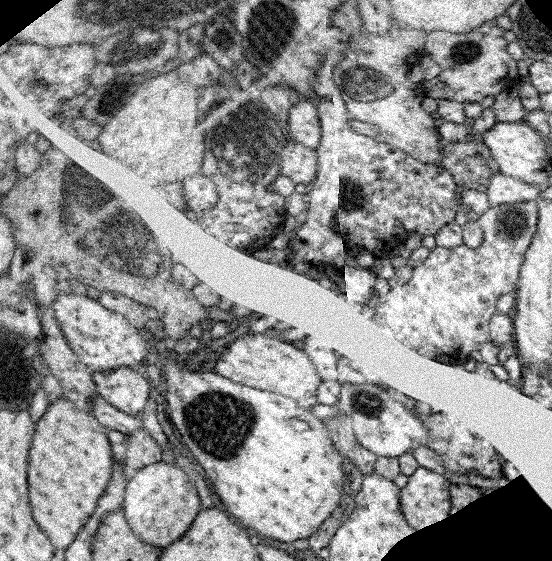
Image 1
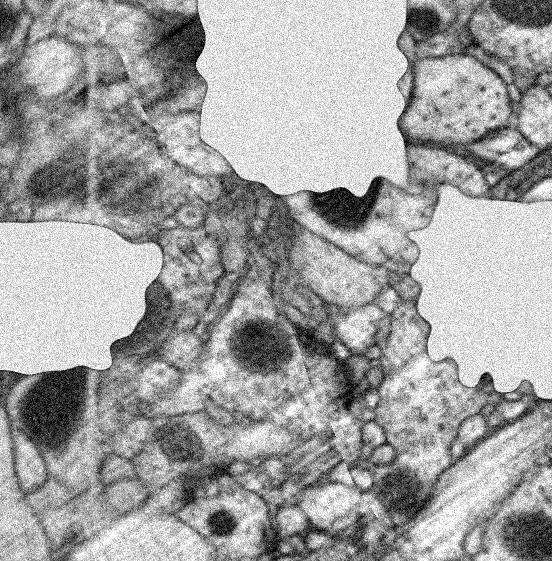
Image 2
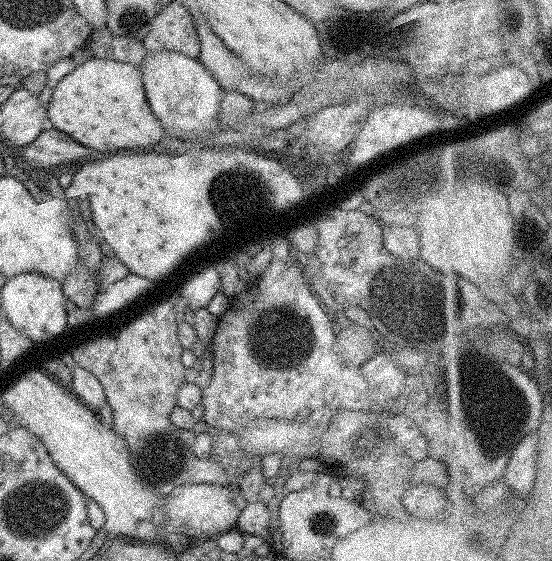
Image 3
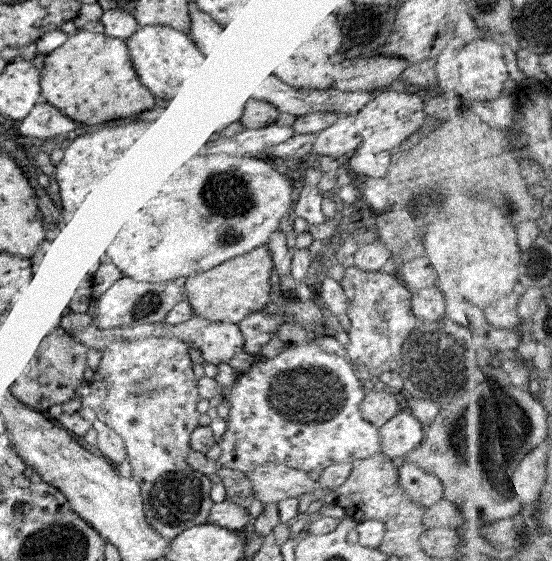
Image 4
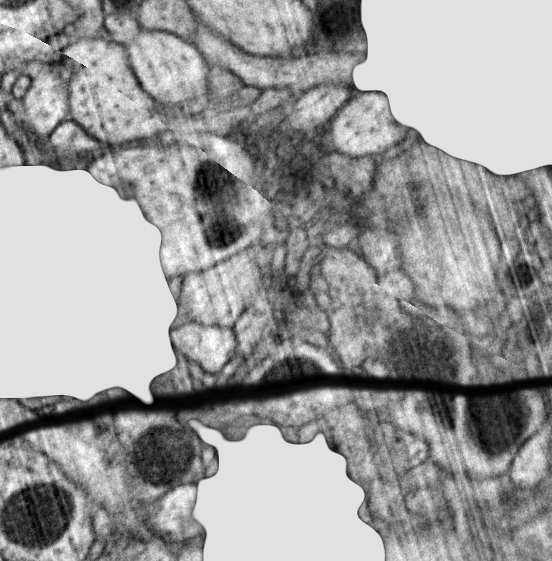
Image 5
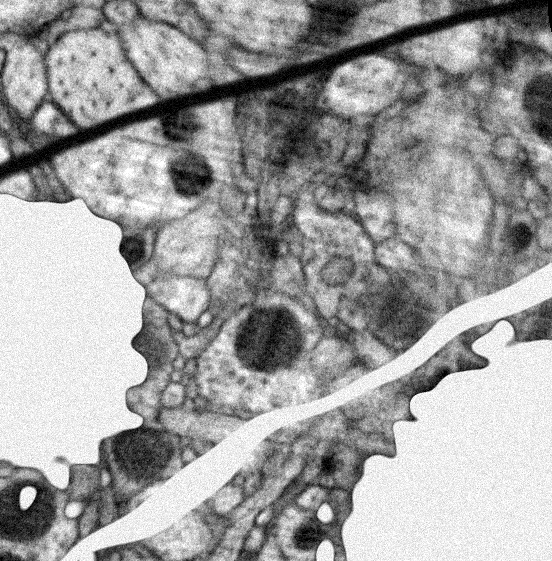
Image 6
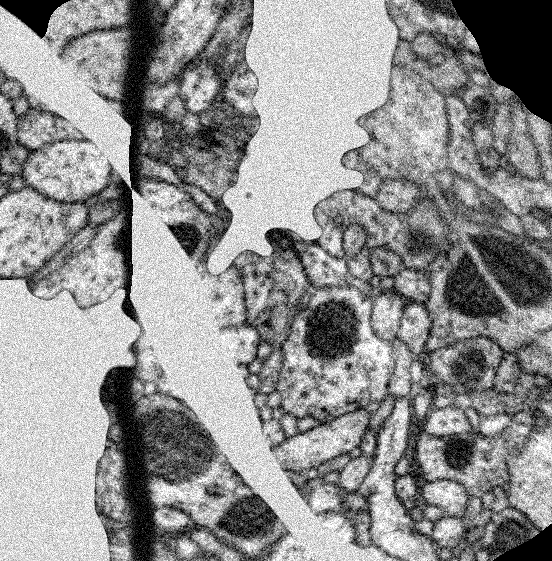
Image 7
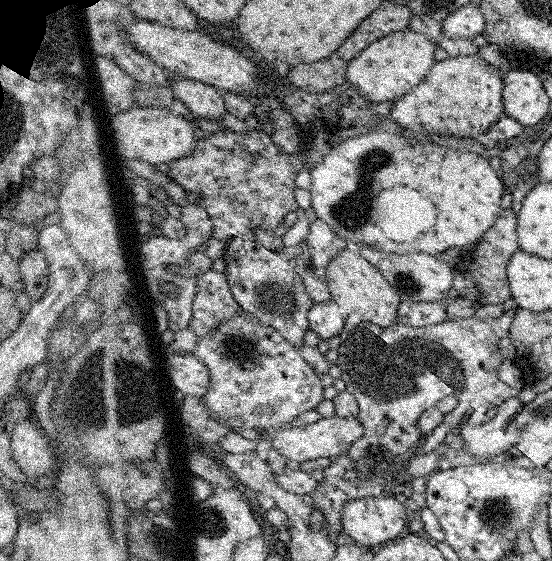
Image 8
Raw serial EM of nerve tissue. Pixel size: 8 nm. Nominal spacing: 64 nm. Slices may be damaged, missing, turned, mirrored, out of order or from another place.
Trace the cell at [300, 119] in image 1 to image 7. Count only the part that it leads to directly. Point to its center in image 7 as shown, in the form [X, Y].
[415, 329]

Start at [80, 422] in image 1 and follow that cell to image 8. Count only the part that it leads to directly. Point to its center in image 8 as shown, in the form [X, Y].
[303, 23]

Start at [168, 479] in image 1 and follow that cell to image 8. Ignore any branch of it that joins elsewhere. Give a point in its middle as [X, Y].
[389, 68]

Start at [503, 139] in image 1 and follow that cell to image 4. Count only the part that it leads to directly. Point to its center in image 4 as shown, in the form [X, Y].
[201, 550]

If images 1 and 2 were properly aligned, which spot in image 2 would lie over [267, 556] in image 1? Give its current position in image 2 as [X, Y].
[480, 147]

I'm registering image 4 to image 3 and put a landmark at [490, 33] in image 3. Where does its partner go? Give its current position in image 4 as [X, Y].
[468, 13]

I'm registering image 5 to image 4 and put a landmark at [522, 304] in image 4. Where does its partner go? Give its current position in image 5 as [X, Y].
[505, 313]

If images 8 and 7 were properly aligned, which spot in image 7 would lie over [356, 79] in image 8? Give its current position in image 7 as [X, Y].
[97, 162]

